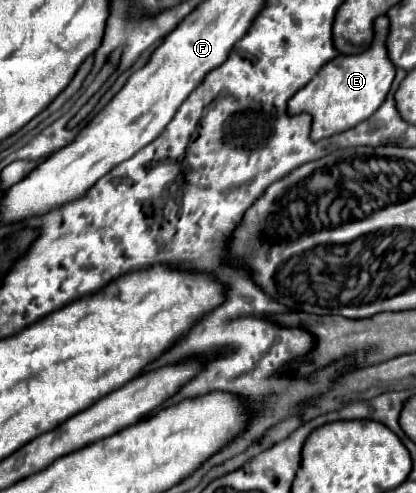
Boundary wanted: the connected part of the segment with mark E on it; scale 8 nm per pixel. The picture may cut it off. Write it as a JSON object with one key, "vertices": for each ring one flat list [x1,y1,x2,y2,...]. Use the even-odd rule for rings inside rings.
{"vertices":[[378,16,374,22,374,40,366,52,336,56,334,60,324,64,318,76,312,78,302,90,298,90,294,98,288,102,288,114,308,112,314,118,310,132,310,138,314,142,354,128,380,108,386,94,390,92,396,74,396,68,392,68,392,62,388,60,388,48,384,48,386,38,388,16]]}

